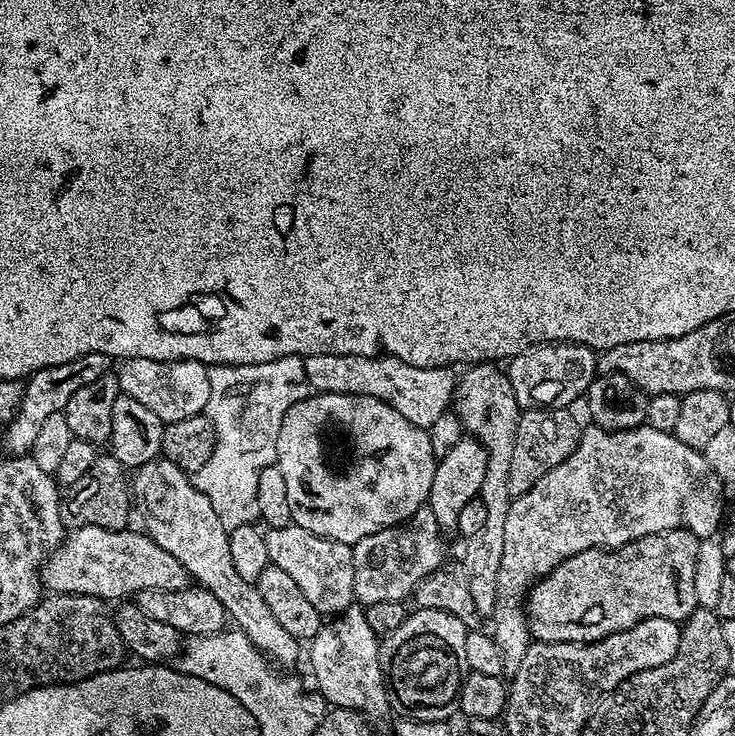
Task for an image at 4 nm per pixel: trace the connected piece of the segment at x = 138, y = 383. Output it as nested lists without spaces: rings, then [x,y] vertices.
[[[134,358],[119,365],[120,391],[125,396],[135,398],[154,410],[158,418],[173,424],[182,418],[199,416],[210,402],[209,365],[199,364],[197,360],[151,360]]]

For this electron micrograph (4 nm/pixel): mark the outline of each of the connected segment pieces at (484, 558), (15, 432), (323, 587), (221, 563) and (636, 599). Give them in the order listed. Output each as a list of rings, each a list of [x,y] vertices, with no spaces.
[[[492,362],[474,364],[463,369],[464,377],[459,377],[454,397],[456,417],[464,424],[464,431],[479,440],[488,451],[486,479],[482,482],[479,499],[486,506],[486,526],[476,536],[467,537],[464,543],[462,563],[466,566],[466,578],[470,582],[470,594],[474,598],[476,615],[491,617],[498,602],[498,566],[502,566],[502,538],[506,534],[506,514],[510,510],[513,497],[508,489],[510,454],[514,450],[514,434],[522,411],[514,398],[510,378],[503,367]]]
[[[86,354],[74,358],[74,362],[62,362],[58,366],[46,366],[42,370],[32,373],[27,377],[22,394],[22,402],[17,416],[6,426],[8,432],[4,436],[4,444],[7,451],[13,456],[27,456],[32,451],[34,442],[38,439],[41,427],[46,423],[50,414],[63,412],[66,402],[89,382],[102,378],[102,374],[110,371],[110,358],[106,354]]]
[[[290,523],[264,532],[269,564],[278,566],[302,590],[302,595],[322,614],[339,614],[353,607],[354,558],[352,545],[322,538],[302,526]]]
[[[157,458],[135,469],[130,480],[130,492],[134,497],[138,516],[140,512],[144,519],[143,531],[151,540],[158,542],[162,550],[170,550],[170,554],[174,554],[174,558],[182,562],[189,577],[199,587],[205,588],[218,598],[218,602],[222,602],[231,623],[233,620],[237,624],[235,627],[244,632],[250,642],[254,642],[256,649],[277,665],[292,664],[302,656],[301,641],[286,634],[286,630],[282,630],[282,626],[274,622],[274,614],[270,614],[256,585],[246,582],[246,578],[242,578],[238,575],[238,570],[234,570],[234,561],[230,559],[229,529],[222,526],[222,518],[214,514],[210,498],[196,488],[189,473],[174,466],[174,462]]]
[[[675,528],[620,548],[591,548],[566,558],[528,590],[526,615],[533,641],[589,644],[646,618],[687,620],[698,606],[694,570],[700,542],[689,528]]]

